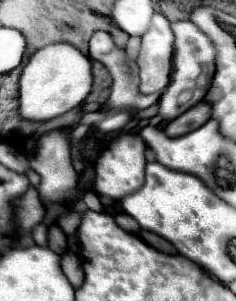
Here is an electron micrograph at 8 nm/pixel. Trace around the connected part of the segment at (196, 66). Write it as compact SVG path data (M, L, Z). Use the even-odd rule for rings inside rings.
M190 20L174 22L172 32L176 36L176 42L174 42L174 72L170 74L168 88L164 90L158 101L158 108L160 108L158 114L164 120L172 120L172 118L180 116L182 112L186 112L188 108L192 108L194 104L200 102L204 98L206 90L212 86L212 76L214 76L214 70L216 70L216 66L214 66L214 58L216 58L214 44L210 42L210 38L202 30L198 30L198 26L194 26L194 22L190 22Z

